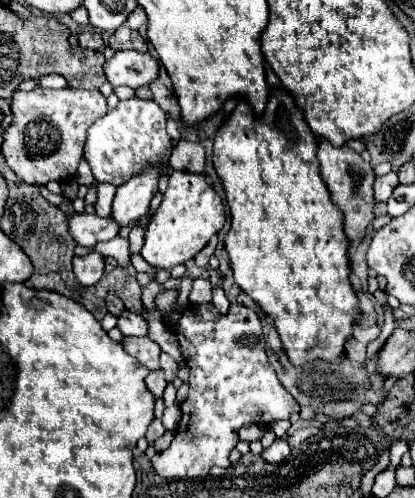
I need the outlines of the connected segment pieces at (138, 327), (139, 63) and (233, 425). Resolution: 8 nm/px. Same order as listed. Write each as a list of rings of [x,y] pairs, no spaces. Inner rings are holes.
[[[125,310],[119,320],[117,320],[117,328],[125,334],[125,336],[147,336],[147,322],[143,320],[143,316],[133,314],[129,310]]]
[[[121,50],[105,62],[105,74],[111,86],[141,88],[151,84],[159,74],[159,64],[151,54]]]
[[[189,304],[185,310],[183,310],[183,316],[181,320],[177,322],[175,326],[175,336],[181,344],[181,352],[183,352],[183,358],[187,362],[187,366],[191,368],[191,376],[189,376],[189,396],[187,400],[181,404],[181,422],[177,426],[177,432],[175,432],[175,440],[171,442],[171,446],[159,454],[155,454],[151,458],[151,464],[155,468],[155,472],[161,476],[161,478],[201,478],[201,476],[207,476],[209,470],[213,466],[221,466],[221,468],[229,468],[231,462],[229,462],[229,452],[237,446],[239,442],[239,436],[237,436],[237,430],[241,426],[247,426],[247,424],[259,424],[259,426],[269,426],[271,422],[275,420],[283,420],[283,418],[289,418],[293,412],[299,412],[299,404],[293,400],[293,396],[289,396],[289,392],[283,388],[283,384],[277,380],[275,376],[275,370],[273,366],[269,364],[267,360],[267,354],[265,354],[265,340],[263,340],[263,332],[261,332],[261,320],[259,316],[255,314],[255,310],[243,306],[243,304],[231,304],[229,312],[227,314],[221,314],[213,304]]]

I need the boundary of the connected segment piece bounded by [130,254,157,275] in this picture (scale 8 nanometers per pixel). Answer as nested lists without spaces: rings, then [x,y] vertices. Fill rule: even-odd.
[[[131,254],[130,258],[137,272],[143,272],[148,275],[156,274],[157,269],[150,266],[140,254]]]

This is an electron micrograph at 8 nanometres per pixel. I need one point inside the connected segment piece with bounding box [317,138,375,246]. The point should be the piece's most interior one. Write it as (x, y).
(349, 178)

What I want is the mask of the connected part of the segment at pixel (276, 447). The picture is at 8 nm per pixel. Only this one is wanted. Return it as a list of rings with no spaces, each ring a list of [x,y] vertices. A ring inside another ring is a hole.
[[[277,438],[267,450],[261,452],[261,458],[265,462],[269,462],[269,464],[279,464],[279,462],[283,462],[287,458],[289,452],[291,452],[291,448],[289,448],[287,440],[285,438]]]

